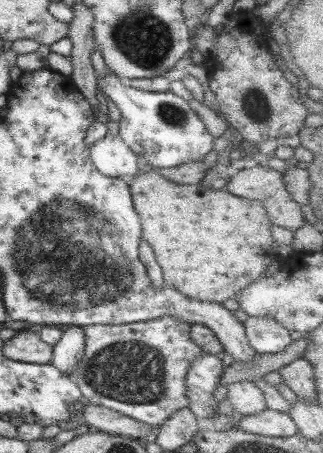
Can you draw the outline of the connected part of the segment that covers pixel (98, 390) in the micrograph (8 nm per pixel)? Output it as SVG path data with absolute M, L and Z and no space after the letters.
M173 315L131 324L82 327L86 346L84 357L80 359L79 366L69 374L70 379L76 382L82 396L85 396L91 405L105 407L148 426L159 428L171 415L175 415L175 412L188 408L190 403L186 376L195 359L205 354L201 347L191 342L190 327L188 322Z

